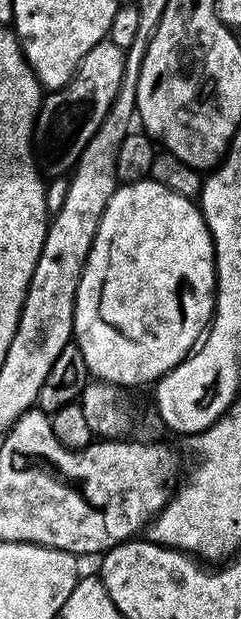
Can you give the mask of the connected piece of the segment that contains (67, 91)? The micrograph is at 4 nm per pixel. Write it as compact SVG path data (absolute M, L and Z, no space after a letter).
M106 38L98 42L98 46L82 58L72 81L64 88L49 91L41 99L34 140L38 145L38 167L45 177L67 177L80 161L86 142L90 142L90 138L94 138L94 130L102 126L102 118L106 118L106 110L110 110L118 94L118 86L122 86L124 54L125 49L114 46L112 40Z

